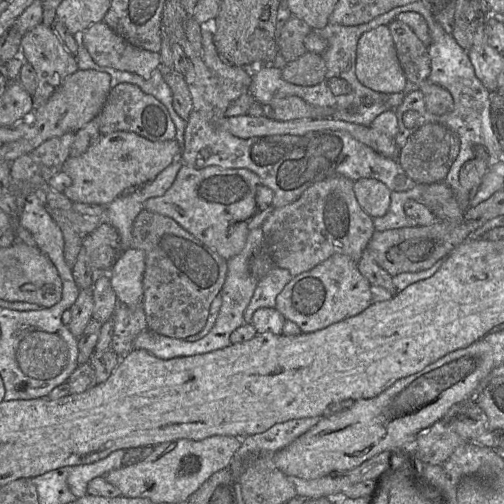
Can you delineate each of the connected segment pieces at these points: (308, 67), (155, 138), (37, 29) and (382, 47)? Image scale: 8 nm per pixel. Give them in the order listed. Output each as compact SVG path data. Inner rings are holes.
M306 52L282 66L282 78L299 86L315 86L325 79L327 67L321 55Z
M120 83L111 88L98 117L102 136L115 131L128 131L153 142L173 140L176 136L176 127L167 108L154 96L130 83Z
M38 24L23 36L20 44L20 57L33 66L37 76L37 88L32 94L34 109L45 104L64 79L78 70L75 56L62 44L52 27Z
M387 25L378 26L360 37L355 74L361 84L374 91L385 94L404 92L407 78Z

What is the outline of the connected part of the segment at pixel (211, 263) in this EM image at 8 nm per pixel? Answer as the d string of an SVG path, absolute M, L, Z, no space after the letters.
M146 209L134 220L130 247L145 254L142 309L147 329L174 339L199 333L207 322L212 301L224 285L227 260L172 218Z

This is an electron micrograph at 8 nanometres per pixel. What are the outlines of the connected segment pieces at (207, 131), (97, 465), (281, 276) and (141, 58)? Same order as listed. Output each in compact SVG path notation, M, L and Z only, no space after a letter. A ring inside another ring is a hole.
M202 57L188 59L184 78L193 108L186 121L182 151L177 159L195 169L218 166L252 171L273 191L274 209L296 201L314 183L335 176L346 177L353 182L361 178L373 178L396 192L410 191L416 185L395 158L380 155L343 131L319 130L304 135L238 138L220 128L219 122L226 118L225 111L231 102L249 93L247 88L214 74Z
M117 450L109 454L104 459L98 460L96 462L90 464L82 464L77 466L64 466L71 467L71 471L67 478L67 484L69 486L70 491L76 496L76 498L81 498L87 494L87 485L89 481L96 477L103 477L109 471L119 469L122 467L122 459L126 453L126 450Z
M272 268L258 283L251 300L244 311L245 323L251 323L254 312L259 308L274 308L276 298L293 278L284 268Z
M104 21L89 26L81 35L80 39L88 50L96 64L102 67L111 67L121 71L138 74L144 79L149 79L154 69L161 66L161 55L138 48L115 33Z

